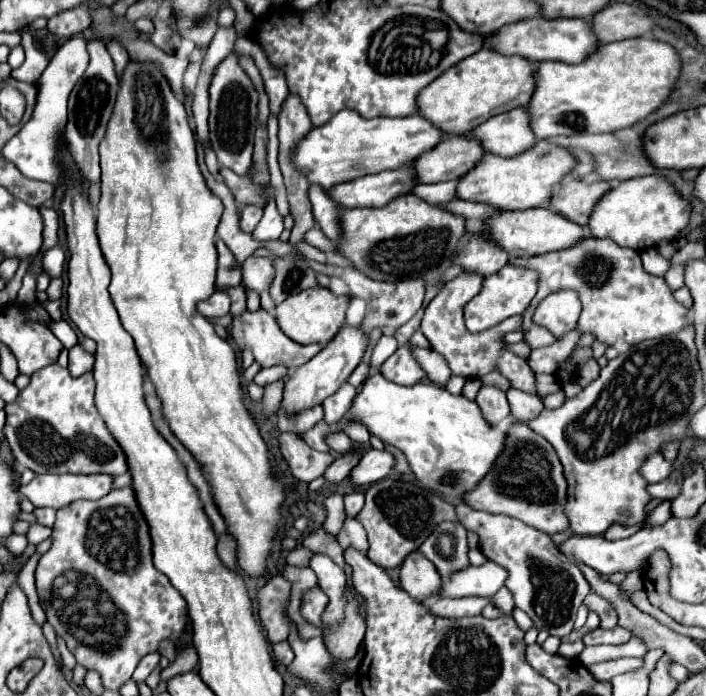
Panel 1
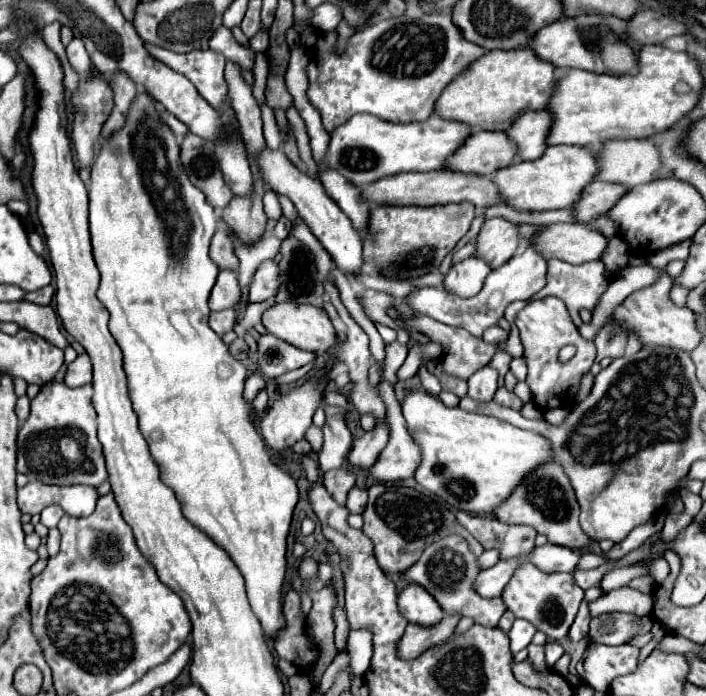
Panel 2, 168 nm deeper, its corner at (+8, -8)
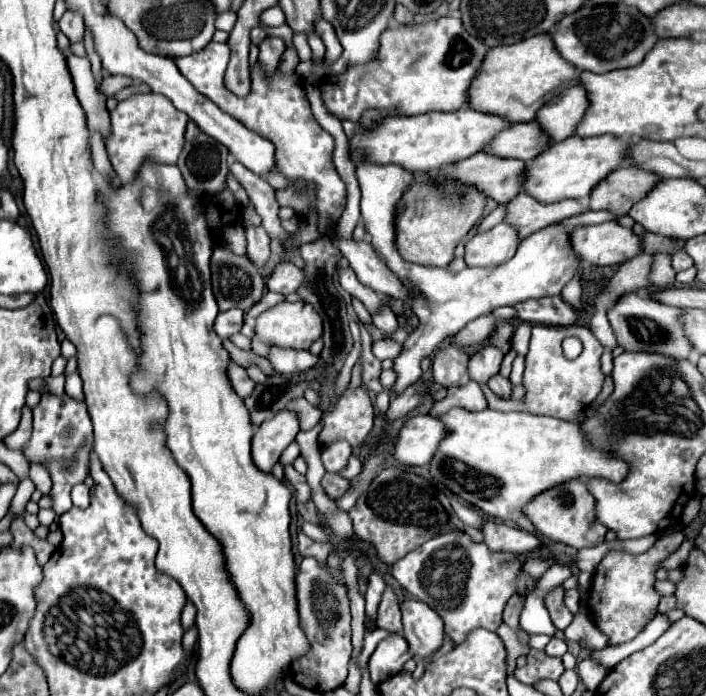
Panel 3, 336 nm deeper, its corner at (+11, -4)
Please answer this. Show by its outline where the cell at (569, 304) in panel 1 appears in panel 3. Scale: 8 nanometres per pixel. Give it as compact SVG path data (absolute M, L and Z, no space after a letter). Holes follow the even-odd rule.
M533 325L531 333L531 345L529 353L525 357L525 375L523 375L523 387L525 387L525 409L533 415L549 415L557 419L569 419L575 421L579 412L584 411L597 399L601 393L605 373L601 371L601 355L603 345L595 339L589 327L569 325L569 327L553 327L553 325ZM565 337L579 337L583 341L583 347L599 347L591 353L581 353L579 363L577 359L565 359L561 351L561 341Z

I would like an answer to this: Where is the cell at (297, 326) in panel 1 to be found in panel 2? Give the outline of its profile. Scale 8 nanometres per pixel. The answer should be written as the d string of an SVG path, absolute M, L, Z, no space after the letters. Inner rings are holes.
M294 301L276 303L264 311L262 325L266 327L268 333L276 335L278 339L282 339L294 347L300 347L304 351L318 353L318 355L326 353L336 343L336 333L334 333L334 327L332 327L326 311L316 309L314 305L296 305Z

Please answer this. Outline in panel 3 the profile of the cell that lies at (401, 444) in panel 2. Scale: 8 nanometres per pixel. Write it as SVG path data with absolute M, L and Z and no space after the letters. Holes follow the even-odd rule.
M431 415L407 417L395 443L395 459L403 465L427 465L445 437L445 425Z

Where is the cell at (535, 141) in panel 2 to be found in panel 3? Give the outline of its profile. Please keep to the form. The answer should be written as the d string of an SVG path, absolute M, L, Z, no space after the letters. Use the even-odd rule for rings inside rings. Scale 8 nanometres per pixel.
M575 85L553 97L537 113L537 121L541 123L545 133L557 143L575 135L575 129L579 121L583 121L587 107L589 107L587 91L581 85Z

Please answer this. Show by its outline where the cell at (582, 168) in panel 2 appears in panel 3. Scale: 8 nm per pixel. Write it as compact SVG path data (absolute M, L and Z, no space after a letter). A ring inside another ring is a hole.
M599 135L599 137L567 137L551 145L543 151L537 159L527 163L527 175L523 183L523 191L537 197L541 203L555 203L563 199L585 199L591 195L595 185L605 179L611 171L615 171L627 157L629 143L613 137L613 135Z

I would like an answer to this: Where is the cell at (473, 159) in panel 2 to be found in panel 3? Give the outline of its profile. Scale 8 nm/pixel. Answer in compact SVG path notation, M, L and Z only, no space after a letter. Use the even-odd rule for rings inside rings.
M537 121L515 123L501 131L485 151L501 155L501 157L517 157L523 161L531 161L541 151L551 147L551 139L543 133Z

